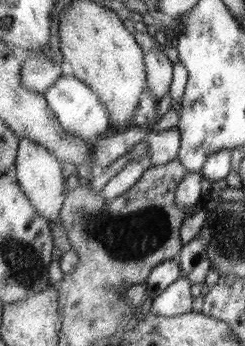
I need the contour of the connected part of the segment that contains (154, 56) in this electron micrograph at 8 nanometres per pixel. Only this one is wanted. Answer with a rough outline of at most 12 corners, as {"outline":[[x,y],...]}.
{"outline":[[165,48],[145,53],[149,91],[160,101],[169,92],[173,63]]}

